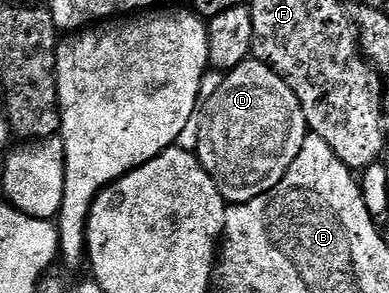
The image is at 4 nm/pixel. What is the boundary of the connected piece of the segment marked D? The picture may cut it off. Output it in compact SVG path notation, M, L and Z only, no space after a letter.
M247 60L223 77L220 88L208 99L207 106L210 107L206 110L206 118L201 119L202 131L196 153L227 203L256 200L256 196L264 196L264 192L276 188L276 184L284 180L288 168L292 168L292 160L300 156L300 148L304 148L308 136L306 117L300 100L296 100L296 92L288 88L272 67L257 60Z

